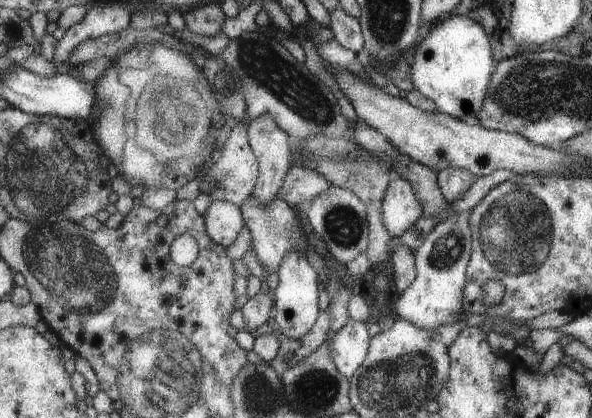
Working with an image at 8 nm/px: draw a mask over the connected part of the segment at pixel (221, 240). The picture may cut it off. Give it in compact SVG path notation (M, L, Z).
M212 201L204 217L209 235L219 245L230 246L245 223L241 208L226 201Z

